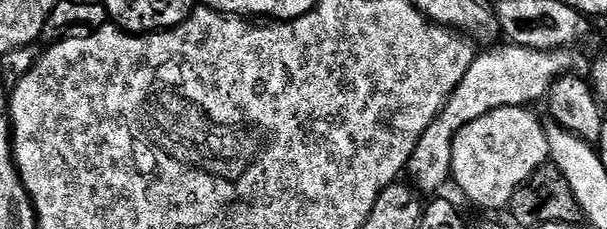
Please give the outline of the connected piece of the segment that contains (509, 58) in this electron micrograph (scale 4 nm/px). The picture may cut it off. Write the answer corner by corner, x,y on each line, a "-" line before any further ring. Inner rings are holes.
505,43
505,46
497,47
487,53
480,52
468,66
466,75
457,88
457,96
459,95
463,101
473,100
473,111
471,111
473,117
481,117
482,114
495,109
524,108
537,100
540,102
547,95
554,81
570,70
568,68
571,65
571,57
568,53
569,51
565,49
527,49
512,43

